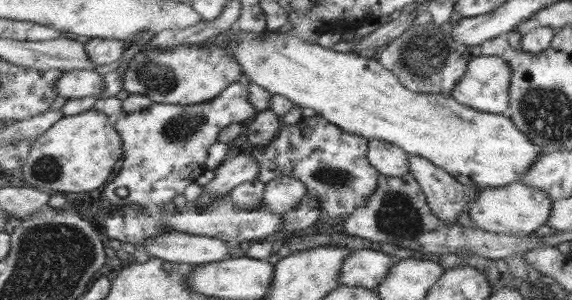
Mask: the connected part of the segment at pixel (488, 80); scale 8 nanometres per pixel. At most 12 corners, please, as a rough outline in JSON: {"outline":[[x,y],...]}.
{"outline":[[476,56],[451,97],[502,114],[510,108],[507,56]]}

